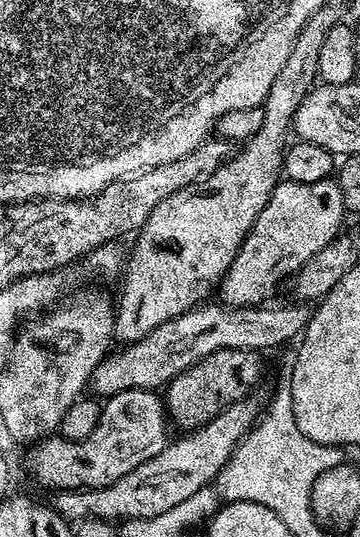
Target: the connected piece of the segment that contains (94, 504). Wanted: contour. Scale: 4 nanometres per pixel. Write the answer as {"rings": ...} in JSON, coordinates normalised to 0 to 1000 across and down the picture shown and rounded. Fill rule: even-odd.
{"rings":[[[686,739],[633,754],[567,795],[531,801],[508,818],[464,823],[461,832],[433,851],[400,858],[367,881],[344,881],[333,896],[297,907],[253,907],[225,914],[167,914],[147,926],[144,942],[175,966],[225,970],[231,966],[419,966],[467,955],[500,933],[522,933],[533,918],[561,907],[583,907],[644,851],[678,812],[706,797],[722,771],[722,750],[706,739]]]}

